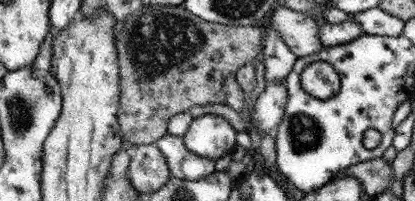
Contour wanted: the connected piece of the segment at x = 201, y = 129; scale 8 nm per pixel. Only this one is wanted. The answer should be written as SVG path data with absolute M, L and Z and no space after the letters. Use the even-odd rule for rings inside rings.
M206 114L193 119L183 140L193 154L217 161L238 145L237 133L224 117Z

